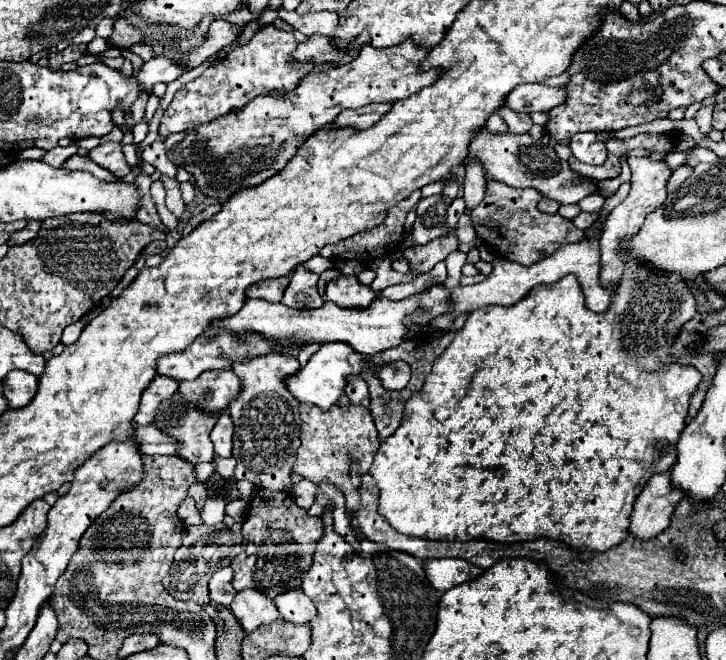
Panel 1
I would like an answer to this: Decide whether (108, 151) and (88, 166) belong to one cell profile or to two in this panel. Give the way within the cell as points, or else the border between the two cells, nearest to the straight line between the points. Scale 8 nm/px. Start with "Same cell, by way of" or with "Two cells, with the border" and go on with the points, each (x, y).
Two cells, with the border (88, 155), (95, 164), (105, 168), (106, 171), (111, 172), (118, 179)

